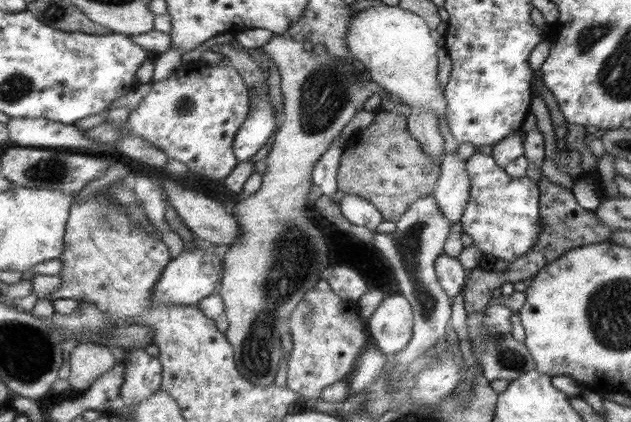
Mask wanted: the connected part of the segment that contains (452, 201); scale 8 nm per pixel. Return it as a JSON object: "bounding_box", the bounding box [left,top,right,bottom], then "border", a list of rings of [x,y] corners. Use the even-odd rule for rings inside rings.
{"bounding_box":[433,151,471,224],"border":[[[458,151],[444,152],[433,195],[450,224],[461,221],[468,201],[471,200],[471,178],[467,171],[467,160],[460,158]]]}

